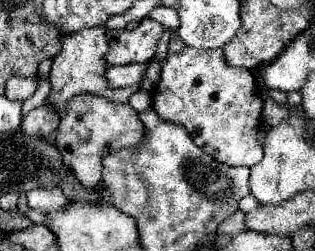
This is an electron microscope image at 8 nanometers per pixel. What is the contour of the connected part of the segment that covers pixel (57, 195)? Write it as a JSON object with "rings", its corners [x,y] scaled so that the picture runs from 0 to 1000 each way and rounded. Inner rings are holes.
{"rings":[[[108,753],[83,769],[83,785],[89,785],[89,817],[133,849],[190,841],[216,817],[216,793],[203,785],[197,753]]]}

